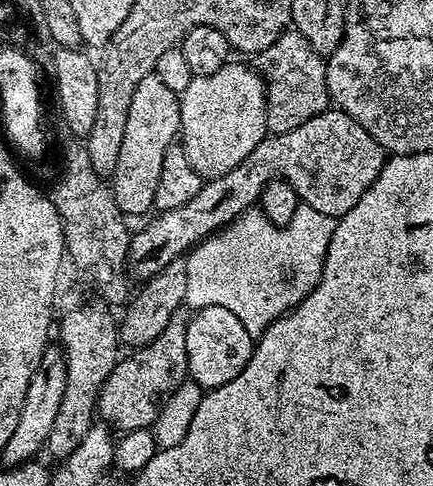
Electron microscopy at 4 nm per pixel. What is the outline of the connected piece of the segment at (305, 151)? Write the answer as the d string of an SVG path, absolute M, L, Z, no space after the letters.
M336 109L319 113L319 117L311 117L311 121L303 121L303 125L299 125L299 129L291 129L291 133L266 134L265 138L259 141L259 145L255 145L253 152L239 165L235 165L235 169L231 169L231 173L202 182L199 193L195 193L195 197L191 197L187 205L154 214L148 220L150 223L138 235L136 232L130 238L127 270L134 280L148 281L155 277L155 273L171 265L171 261L182 258L202 239L209 238L214 231L221 230L226 223L233 222L243 212L250 210L260 200L263 189L272 179L284 179L287 185L291 185L291 189L295 189L298 200L304 206L319 209L319 213L334 217L346 215L351 209L355 209L355 205L359 205L359 197L363 197L363 193L371 189L386 158L385 148L379 145L379 141L375 141L375 137L371 137L371 133L367 133L367 129L363 129L363 125L359 125L359 121Z

